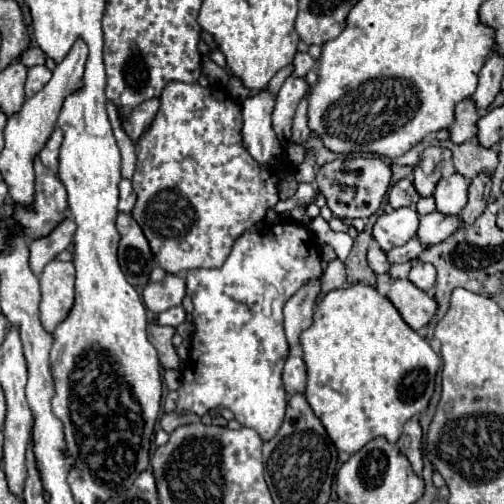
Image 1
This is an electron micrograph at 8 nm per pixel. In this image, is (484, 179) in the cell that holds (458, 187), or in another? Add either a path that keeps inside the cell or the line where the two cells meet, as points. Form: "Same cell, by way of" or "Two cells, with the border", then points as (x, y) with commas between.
Two cells, with the border (460, 215), (460, 212), (465, 208), (465, 203), (468, 203), (468, 190), (471, 181)

